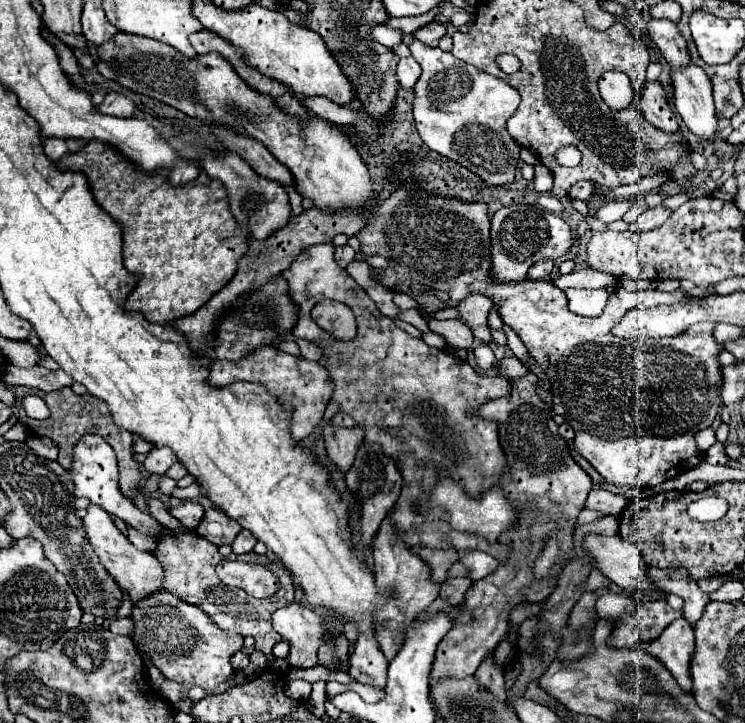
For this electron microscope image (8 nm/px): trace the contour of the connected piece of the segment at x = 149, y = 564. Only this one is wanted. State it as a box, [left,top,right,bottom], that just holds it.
[83,504,165,604]

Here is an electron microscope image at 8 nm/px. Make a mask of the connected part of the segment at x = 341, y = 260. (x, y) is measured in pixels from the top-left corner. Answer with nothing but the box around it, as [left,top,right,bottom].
[335,244,355,268]

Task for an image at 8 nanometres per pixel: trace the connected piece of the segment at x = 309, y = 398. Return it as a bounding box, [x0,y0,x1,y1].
[209,346,333,442]

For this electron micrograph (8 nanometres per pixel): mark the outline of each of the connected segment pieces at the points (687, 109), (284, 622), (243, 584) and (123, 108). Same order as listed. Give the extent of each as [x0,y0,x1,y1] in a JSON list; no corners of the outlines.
[[671,64,717,138],[273,604,325,668],[216,560,279,598],[95,92,135,118]]

